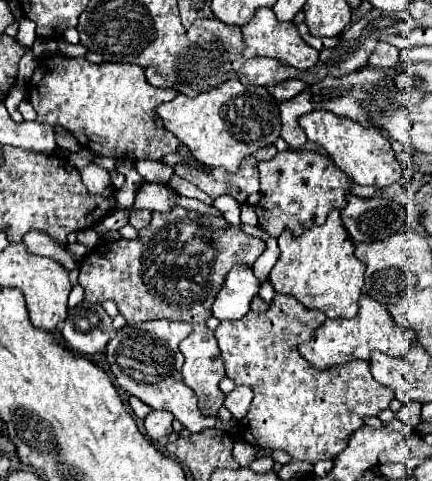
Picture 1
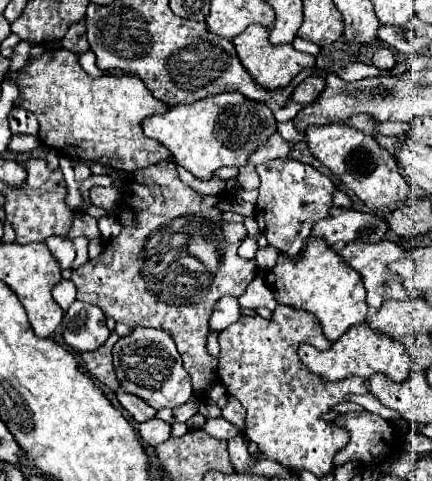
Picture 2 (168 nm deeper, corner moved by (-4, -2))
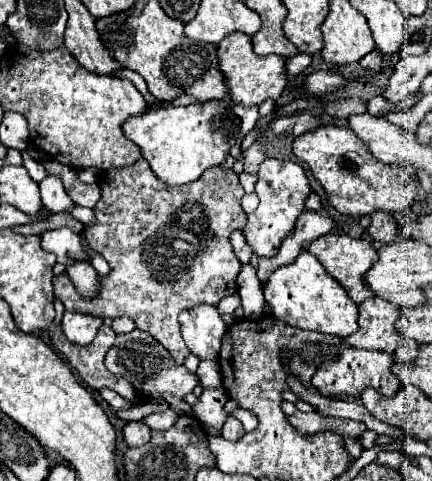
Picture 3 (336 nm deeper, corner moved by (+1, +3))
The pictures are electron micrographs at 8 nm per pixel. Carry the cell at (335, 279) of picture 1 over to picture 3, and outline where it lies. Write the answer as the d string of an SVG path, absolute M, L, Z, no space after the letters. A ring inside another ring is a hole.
M305 250L295 258L293 264L281 266L271 274L263 294L271 314L289 326L333 334L339 338L347 338L357 332L357 304L349 302L345 290L341 290L341 286L337 286L337 282L325 274L321 262L317 262L317 258Z

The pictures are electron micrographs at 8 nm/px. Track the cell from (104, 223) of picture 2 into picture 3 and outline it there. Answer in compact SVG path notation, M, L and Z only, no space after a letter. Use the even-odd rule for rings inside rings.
M75 206L75 208L69 208L69 214L73 218L77 218L79 222L83 222L83 224L91 224L93 222L93 210L89 210L89 208Z

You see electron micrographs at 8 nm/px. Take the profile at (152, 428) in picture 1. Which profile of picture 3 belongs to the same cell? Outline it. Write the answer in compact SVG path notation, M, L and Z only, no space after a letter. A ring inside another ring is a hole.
M127 422L123 428L123 438L129 446L143 446L151 438L151 428L141 422Z

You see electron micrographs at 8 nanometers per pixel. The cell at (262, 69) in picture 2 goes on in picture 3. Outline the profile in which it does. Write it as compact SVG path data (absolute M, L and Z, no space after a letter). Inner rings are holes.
M231 34L223 38L221 44L217 46L217 58L219 70L225 78L225 86L233 104L261 106L265 100L277 100L287 86L285 60L277 58L275 54L257 58L257 54L253 54L253 44L247 34Z

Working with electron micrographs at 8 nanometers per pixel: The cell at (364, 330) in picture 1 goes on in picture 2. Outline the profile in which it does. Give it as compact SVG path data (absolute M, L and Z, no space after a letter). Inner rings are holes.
M360 323L360 325L352 327L346 335L342 335L342 339L332 341L332 347L326 351L318 351L316 347L306 347L302 343L298 347L298 355L300 355L302 363L314 375L322 377L324 381L338 381L338 379L344 379L350 375L360 375L360 377L368 379L376 371L390 375L394 381L404 381L406 375L410 373L410 367L412 367L406 345L392 339L390 335L374 331L368 323Z

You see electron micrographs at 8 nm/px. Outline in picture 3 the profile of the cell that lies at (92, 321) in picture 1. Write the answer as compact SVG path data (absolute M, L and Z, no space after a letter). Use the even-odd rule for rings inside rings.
M65 312L63 324L61 324L67 338L81 346L89 344L101 326L103 326L103 318L81 314L81 312Z

